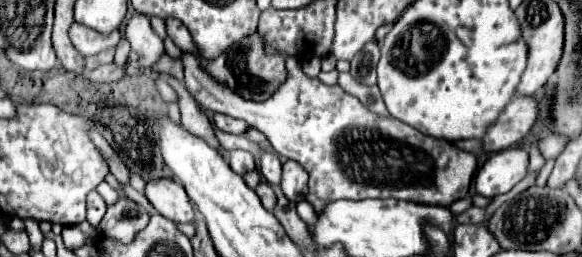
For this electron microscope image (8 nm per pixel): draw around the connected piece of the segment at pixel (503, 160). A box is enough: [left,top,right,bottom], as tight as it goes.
[475,148,529,198]

